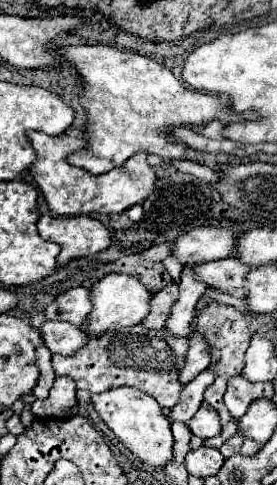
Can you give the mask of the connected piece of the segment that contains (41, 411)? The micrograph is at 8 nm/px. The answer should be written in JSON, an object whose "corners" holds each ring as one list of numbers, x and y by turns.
{"corners":[[67,376,57,378,49,396,45,400,35,400,31,412,41,418,61,418,69,408,77,404,75,398,75,382]]}

